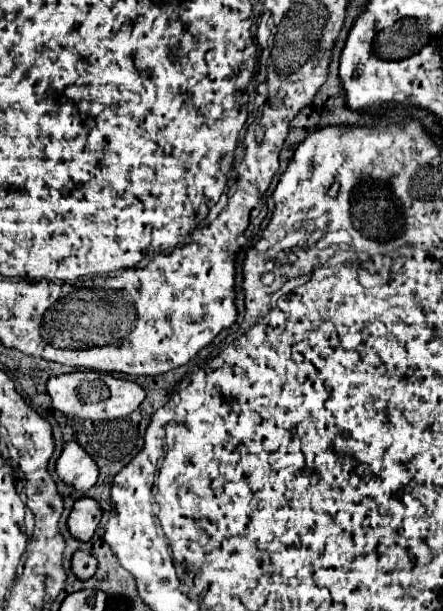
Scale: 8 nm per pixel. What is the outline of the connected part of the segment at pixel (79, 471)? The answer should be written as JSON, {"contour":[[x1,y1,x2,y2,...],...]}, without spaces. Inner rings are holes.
{"contour":[[69,441,57,459,57,475,67,485,79,491,87,491,97,481,97,463,77,441]]}

